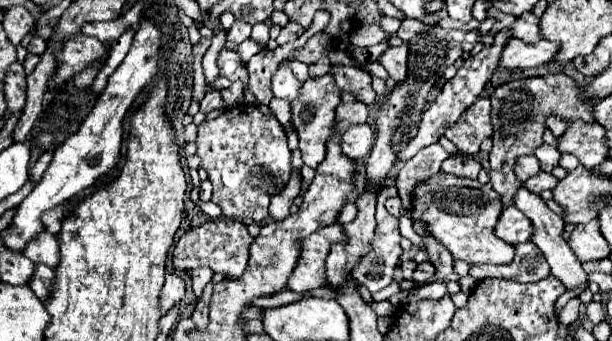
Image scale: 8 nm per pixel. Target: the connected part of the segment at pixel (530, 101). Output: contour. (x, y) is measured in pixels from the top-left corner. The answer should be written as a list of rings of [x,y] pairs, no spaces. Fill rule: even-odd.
[[[548,74],[544,78],[528,78],[528,80],[516,80],[504,86],[498,86],[492,94],[492,150],[490,150],[490,186],[500,196],[502,208],[508,208],[514,204],[516,190],[520,188],[520,182],[512,174],[512,164],[522,154],[532,154],[536,146],[542,144],[542,134],[546,132],[544,120],[546,116],[554,114],[562,120],[574,122],[574,120],[592,120],[592,106],[584,102],[578,94],[578,88],[572,78],[564,74]]]

